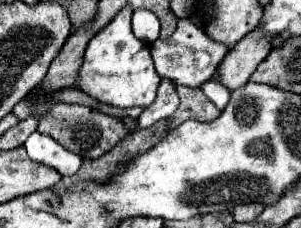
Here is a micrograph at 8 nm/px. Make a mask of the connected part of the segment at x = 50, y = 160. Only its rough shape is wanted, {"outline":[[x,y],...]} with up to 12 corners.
{"outline":[[34,131],[26,139],[30,159],[74,175],[80,155]]}

